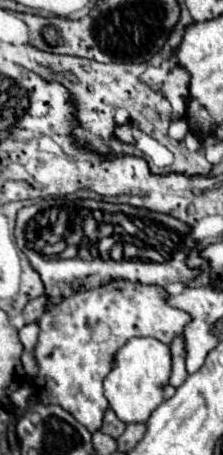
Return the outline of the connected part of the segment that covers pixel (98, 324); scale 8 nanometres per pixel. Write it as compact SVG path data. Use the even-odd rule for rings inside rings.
M112 281L98 289L78 291L50 311L44 307L46 299L40 297L24 309L26 321L40 325L40 337L34 349L38 361L36 395L40 403L56 403L66 409L90 433L100 429L104 411L108 409L102 381L112 369L114 353L130 337L156 337L170 345L174 335L182 335L184 325L190 321L186 311L166 303L166 291L162 287L128 281Z

